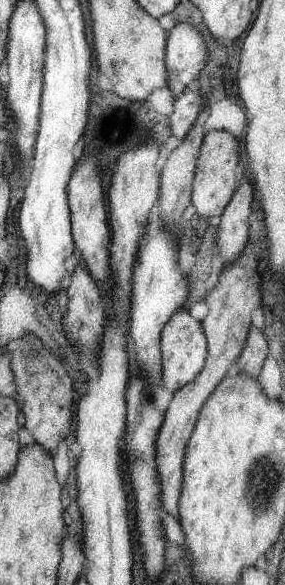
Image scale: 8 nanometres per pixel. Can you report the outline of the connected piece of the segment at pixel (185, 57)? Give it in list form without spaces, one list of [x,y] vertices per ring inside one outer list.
[[[177,23],[171,30],[169,41],[167,42],[167,67],[169,68],[169,85],[167,88],[171,91],[173,99],[185,94],[189,83],[197,81],[201,71],[204,71],[209,51],[205,47],[203,35],[199,33],[197,27],[191,27],[191,23]]]

